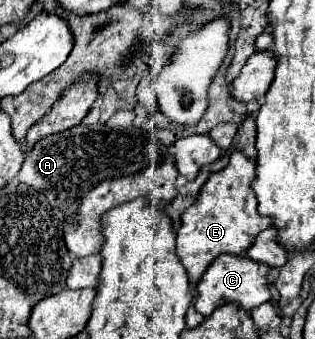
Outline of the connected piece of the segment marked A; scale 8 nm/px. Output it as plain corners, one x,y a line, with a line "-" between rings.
78,124
74,128
68,128
66,132
58,132
58,134
50,134
42,140
38,140
34,144
32,150
26,152
26,160
22,170
18,172
18,180
44,192
48,202
52,204
52,210
62,212
62,224
64,224
64,240
68,250
76,256
90,256
90,254
98,254
102,250
104,244
104,236
102,236
102,214
106,214
108,210
130,202
134,198
140,196
148,196
152,200
152,204
158,206
166,206
170,204
178,190
176,190
176,164
174,164
174,156
170,152
168,146
164,146
160,142
160,138
144,128
110,128
106,124
94,124
94,126
86,126
86,124

